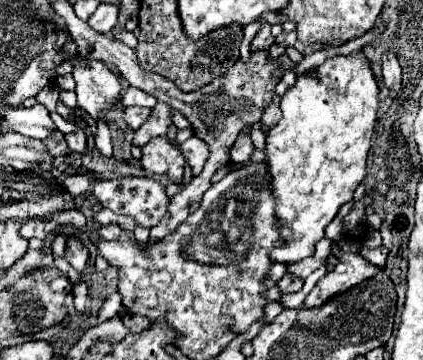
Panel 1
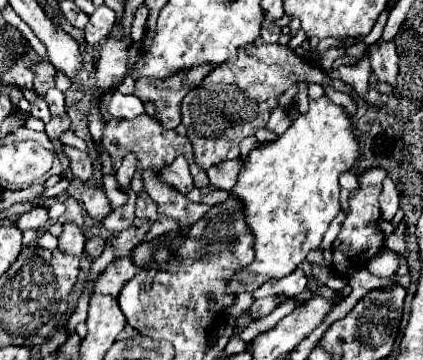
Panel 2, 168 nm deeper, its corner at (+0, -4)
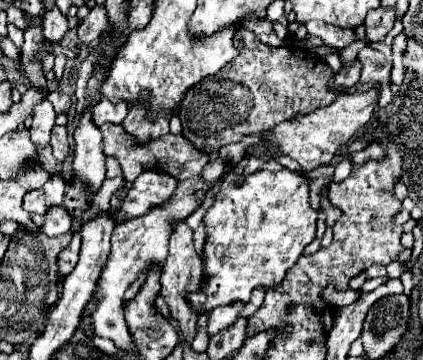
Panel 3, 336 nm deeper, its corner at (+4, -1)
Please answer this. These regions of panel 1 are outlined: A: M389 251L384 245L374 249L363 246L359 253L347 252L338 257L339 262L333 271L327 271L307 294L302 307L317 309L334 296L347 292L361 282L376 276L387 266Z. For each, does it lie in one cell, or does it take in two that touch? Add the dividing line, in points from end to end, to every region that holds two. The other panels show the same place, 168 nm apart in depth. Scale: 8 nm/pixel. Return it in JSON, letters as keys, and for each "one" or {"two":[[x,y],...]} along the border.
{"A":{"two":[[359,253],[368,261],[383,269]]}}

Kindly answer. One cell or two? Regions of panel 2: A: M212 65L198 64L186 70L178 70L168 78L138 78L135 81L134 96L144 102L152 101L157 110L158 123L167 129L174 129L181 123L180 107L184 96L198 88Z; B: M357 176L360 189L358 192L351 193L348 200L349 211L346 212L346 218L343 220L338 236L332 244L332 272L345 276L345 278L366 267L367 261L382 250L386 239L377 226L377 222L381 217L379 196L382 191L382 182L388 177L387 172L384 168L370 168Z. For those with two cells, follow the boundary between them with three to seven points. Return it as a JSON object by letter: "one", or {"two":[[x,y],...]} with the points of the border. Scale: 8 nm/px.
{"A":"one","B":"one"}

